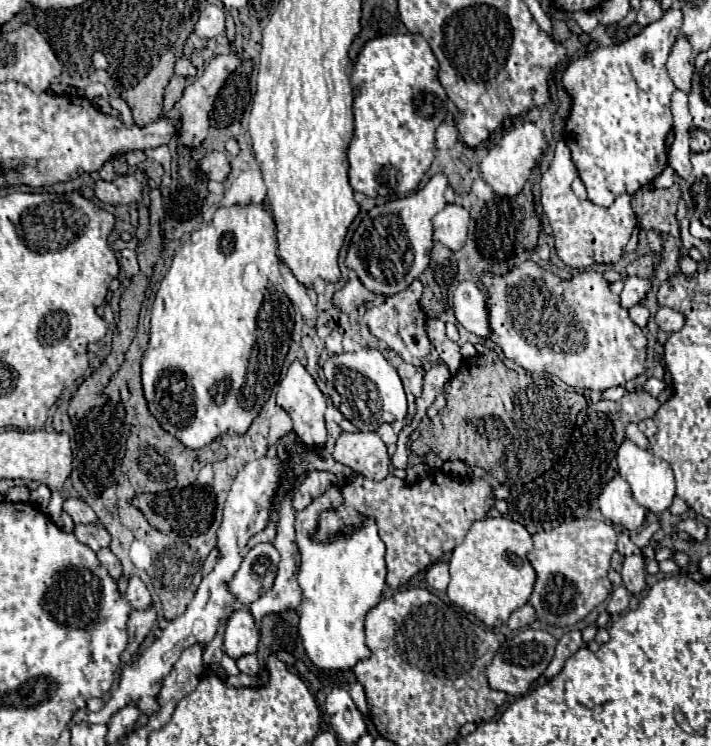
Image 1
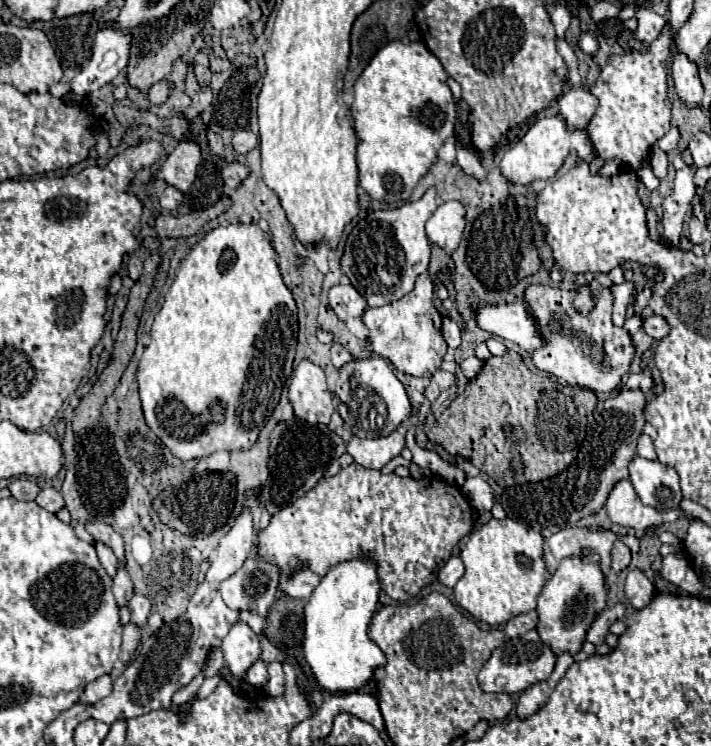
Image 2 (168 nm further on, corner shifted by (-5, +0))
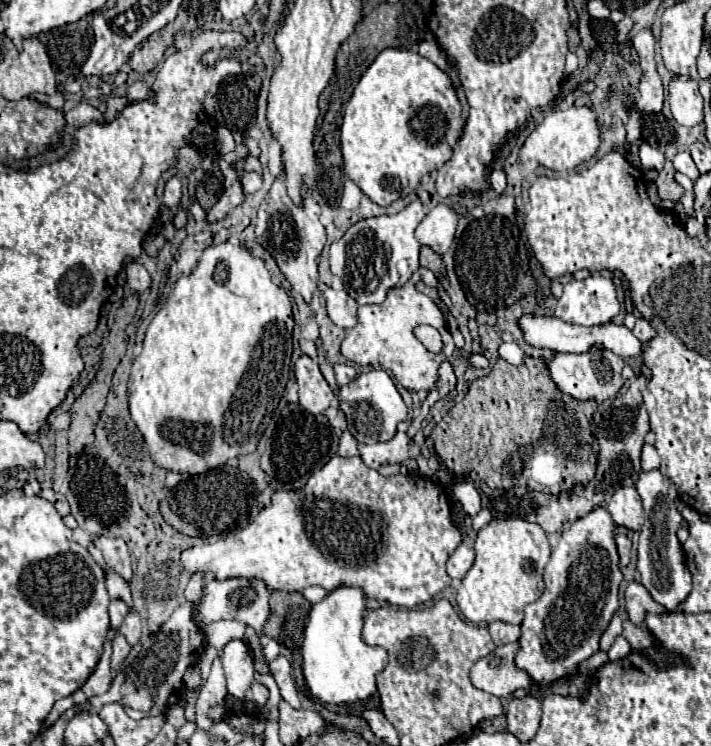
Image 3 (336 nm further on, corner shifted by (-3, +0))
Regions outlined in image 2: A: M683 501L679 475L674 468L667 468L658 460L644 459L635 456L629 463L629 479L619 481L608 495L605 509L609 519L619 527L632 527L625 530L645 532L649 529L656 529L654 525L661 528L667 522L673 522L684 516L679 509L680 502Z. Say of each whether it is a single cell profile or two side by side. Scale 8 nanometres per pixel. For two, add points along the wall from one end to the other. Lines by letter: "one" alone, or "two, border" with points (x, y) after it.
A: two, border (630, 479), (631, 485), (644, 504), (661, 511), (675, 507), (678, 508)

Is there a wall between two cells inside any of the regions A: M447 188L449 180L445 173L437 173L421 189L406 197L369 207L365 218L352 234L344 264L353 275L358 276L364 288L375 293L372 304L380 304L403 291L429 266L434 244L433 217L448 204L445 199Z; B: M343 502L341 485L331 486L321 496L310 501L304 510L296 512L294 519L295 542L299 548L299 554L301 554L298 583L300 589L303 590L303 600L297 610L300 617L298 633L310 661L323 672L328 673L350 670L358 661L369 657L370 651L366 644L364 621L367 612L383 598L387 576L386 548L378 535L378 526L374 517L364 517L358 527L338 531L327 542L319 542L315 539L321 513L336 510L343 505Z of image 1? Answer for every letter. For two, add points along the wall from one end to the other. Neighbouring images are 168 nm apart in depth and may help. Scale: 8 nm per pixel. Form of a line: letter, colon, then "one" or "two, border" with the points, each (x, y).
A: one
B: one

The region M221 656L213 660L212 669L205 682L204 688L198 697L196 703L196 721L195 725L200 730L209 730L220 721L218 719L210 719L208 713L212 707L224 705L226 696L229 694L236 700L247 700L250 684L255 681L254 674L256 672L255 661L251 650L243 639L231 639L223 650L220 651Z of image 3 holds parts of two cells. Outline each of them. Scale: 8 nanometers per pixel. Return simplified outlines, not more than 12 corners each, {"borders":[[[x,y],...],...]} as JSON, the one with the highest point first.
{"borders":[[[243,639],[221,652],[228,694],[247,700],[255,661]],[[220,657],[195,705],[195,725],[209,730],[220,722],[210,719],[212,707],[224,705],[227,682]]]}

